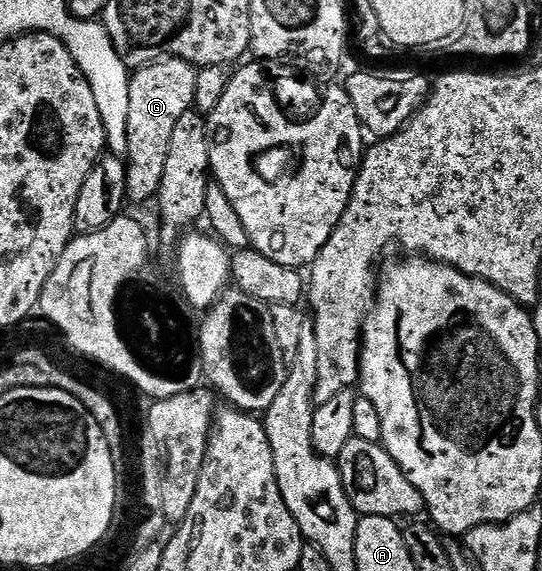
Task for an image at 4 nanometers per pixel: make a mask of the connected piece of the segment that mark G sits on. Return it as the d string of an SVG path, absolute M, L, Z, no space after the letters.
M176 57L155 61L144 69L131 73L129 91L129 131L127 132L127 195L132 202L158 198L161 179L165 179L165 158L169 155L169 142L181 115L192 112L197 91L198 72L196 66Z

